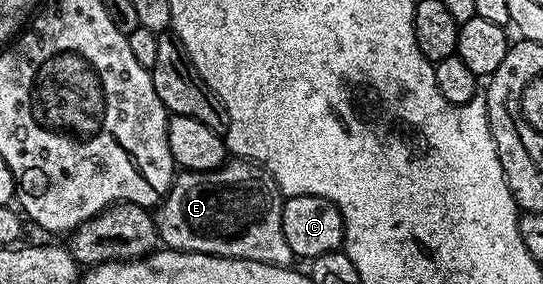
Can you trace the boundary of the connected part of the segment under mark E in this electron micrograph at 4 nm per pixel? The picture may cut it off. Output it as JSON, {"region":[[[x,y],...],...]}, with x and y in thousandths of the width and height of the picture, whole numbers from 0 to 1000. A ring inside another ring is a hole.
{"region":[[[424,560],[390,602],[330,606],[309,687],[282,739],[284,796],[291,803],[297,859],[308,877],[335,877],[341,891],[381,891],[392,905],[433,905],[495,933],[543,930],[545,908],[530,842],[523,842],[519,711],[523,683],[481,581],[451,560]]]}

